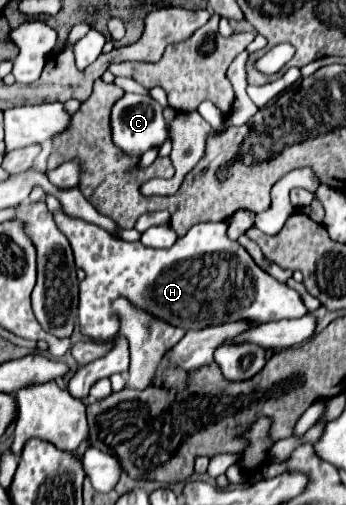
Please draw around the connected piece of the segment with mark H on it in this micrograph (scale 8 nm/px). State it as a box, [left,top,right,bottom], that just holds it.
[54,212,308,342]

